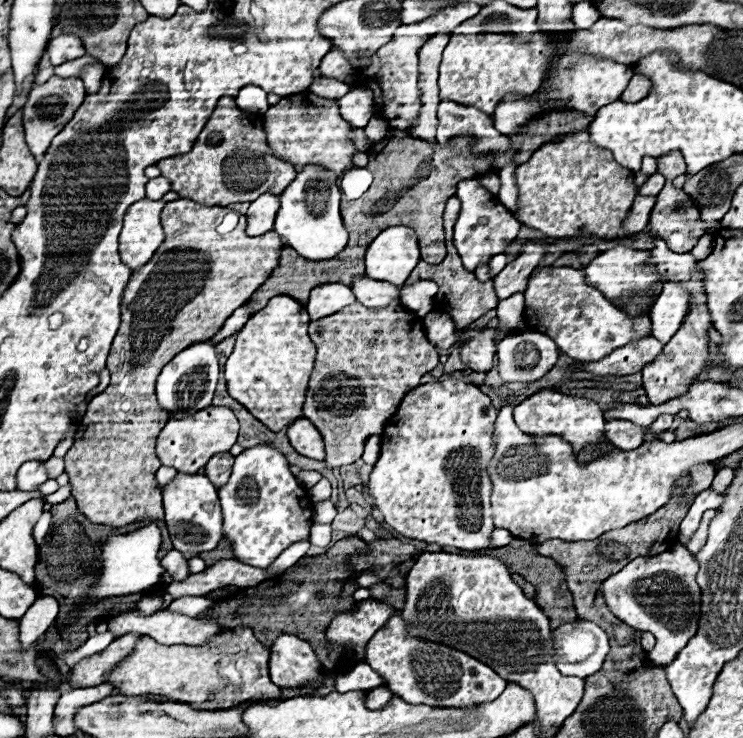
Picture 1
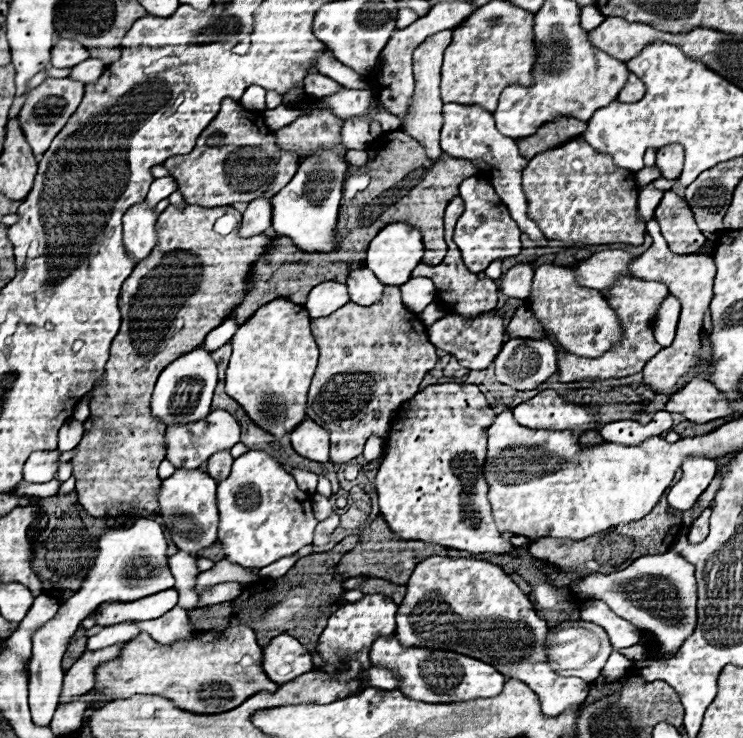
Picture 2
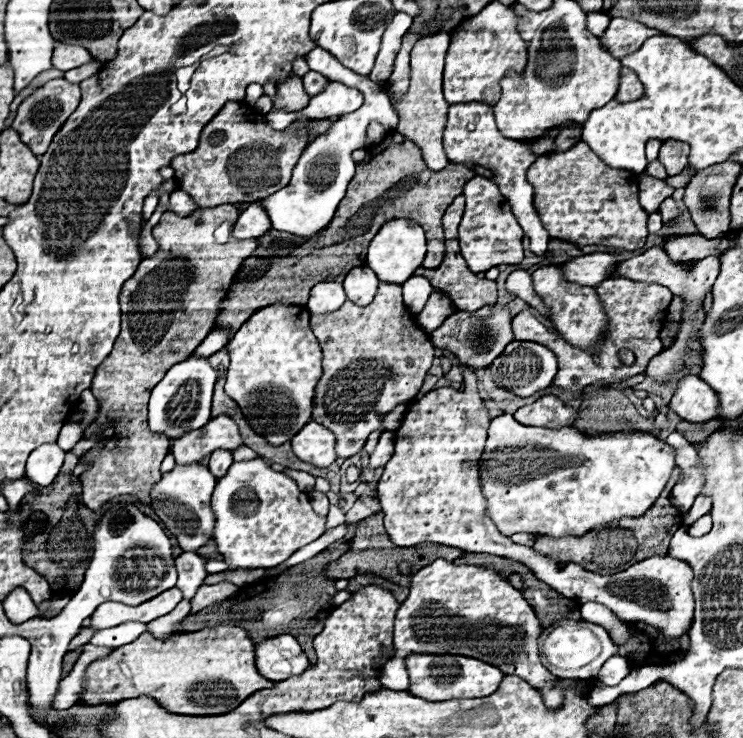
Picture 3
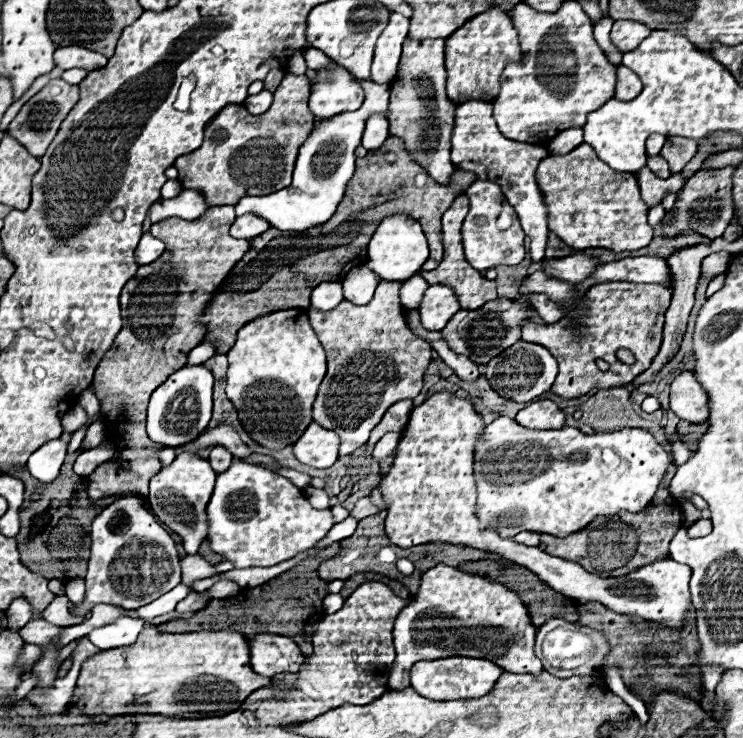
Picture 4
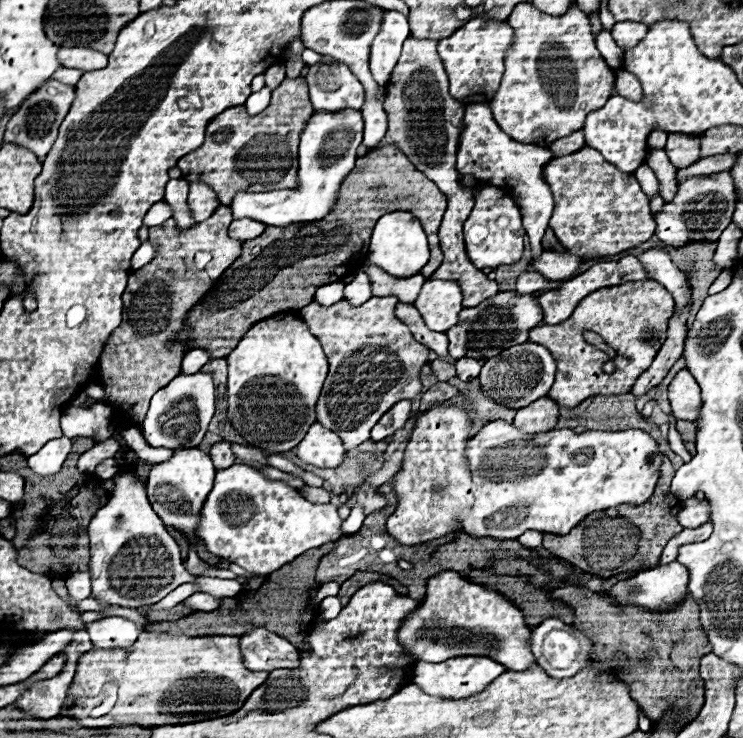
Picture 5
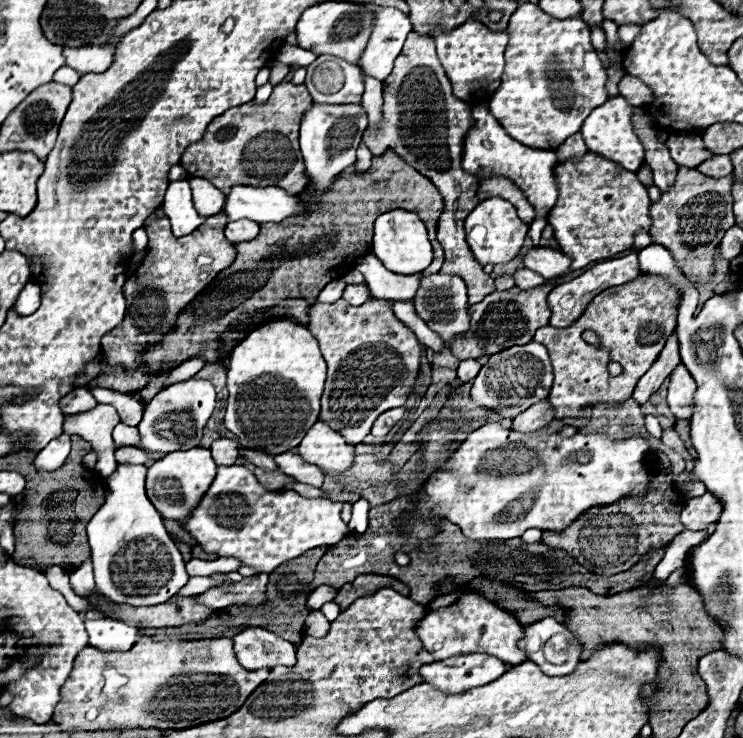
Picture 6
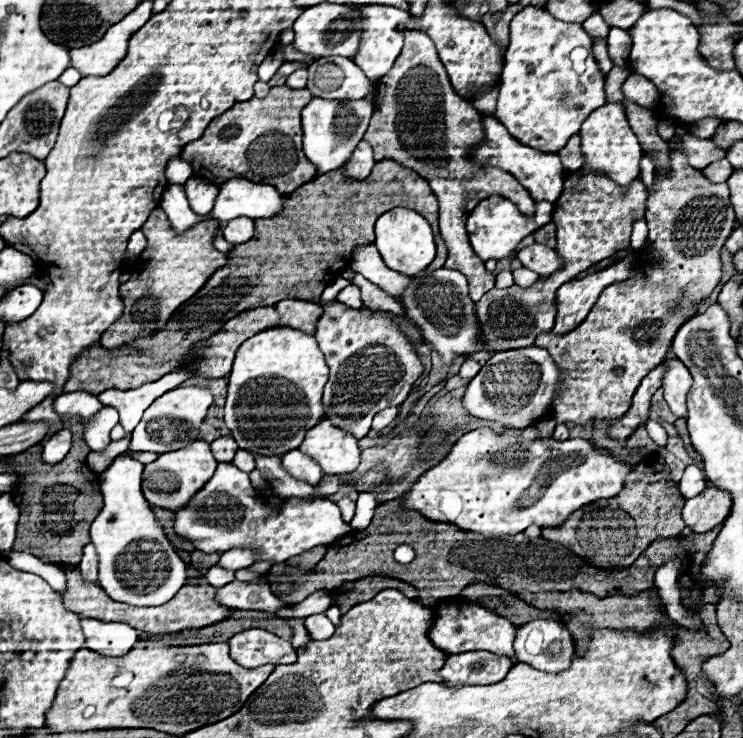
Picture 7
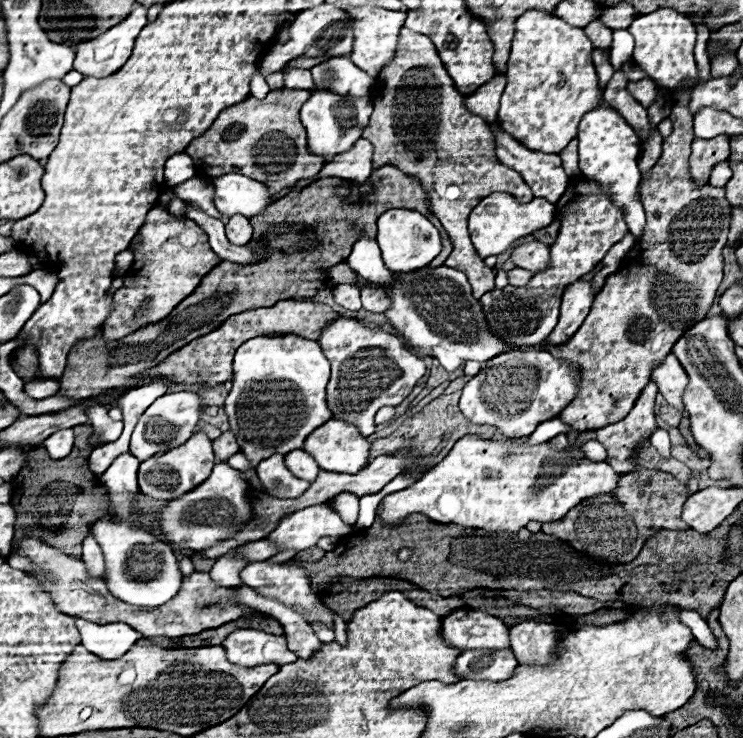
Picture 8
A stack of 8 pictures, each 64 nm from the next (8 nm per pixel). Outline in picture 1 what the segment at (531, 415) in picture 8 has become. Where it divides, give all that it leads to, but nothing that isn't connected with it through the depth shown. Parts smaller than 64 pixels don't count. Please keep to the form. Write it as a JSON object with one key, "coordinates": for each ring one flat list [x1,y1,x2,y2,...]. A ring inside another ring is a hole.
{"coordinates":[[520,332,498,342,498,372,504,382,542,378,558,360,556,344,542,332]]}

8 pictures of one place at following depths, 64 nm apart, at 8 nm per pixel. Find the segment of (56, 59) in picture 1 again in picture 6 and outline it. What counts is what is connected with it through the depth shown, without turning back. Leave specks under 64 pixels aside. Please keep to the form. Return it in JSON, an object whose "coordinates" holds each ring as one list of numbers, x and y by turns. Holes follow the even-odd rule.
{"coordinates":[[116,42,98,48,98,46,82,46,82,48,64,48,62,56,66,60,66,66,78,70,80,74,88,72,104,72,108,64,112,62,112,52,116,50]]}

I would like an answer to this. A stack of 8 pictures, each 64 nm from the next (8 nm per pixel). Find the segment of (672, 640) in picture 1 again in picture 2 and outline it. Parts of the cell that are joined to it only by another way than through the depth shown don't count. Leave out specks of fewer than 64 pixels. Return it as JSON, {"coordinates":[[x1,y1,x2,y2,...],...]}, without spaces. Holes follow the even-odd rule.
{"coordinates":[[666,552,654,556,642,556,634,560,628,568,608,574,608,576,588,576,576,582,578,590,588,598,604,600,608,608,634,624,640,630,648,630,656,636,656,660,670,660,678,648,692,636,696,628,696,578,694,564,690,564,682,554]]}

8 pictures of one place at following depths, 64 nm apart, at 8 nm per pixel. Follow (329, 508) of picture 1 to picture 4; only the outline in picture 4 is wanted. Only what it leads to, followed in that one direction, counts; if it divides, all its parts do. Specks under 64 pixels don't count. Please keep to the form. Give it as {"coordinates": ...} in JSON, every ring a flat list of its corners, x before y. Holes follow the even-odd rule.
{"coordinates":[[304,488,304,496,308,496,310,504,316,508,316,510,326,510,328,508,328,494,326,490,318,490,318,488]]}

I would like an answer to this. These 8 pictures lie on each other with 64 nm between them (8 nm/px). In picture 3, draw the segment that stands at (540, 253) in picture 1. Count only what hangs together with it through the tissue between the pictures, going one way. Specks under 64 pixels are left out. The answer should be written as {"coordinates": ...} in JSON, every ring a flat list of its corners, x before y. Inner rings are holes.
{"coordinates":[[514,270,508,278,506,278,506,290,518,298,522,298,526,304,530,304,532,308,536,308,538,312,544,312,544,304,540,304,540,298,536,296,536,292,532,287,530,272,528,270]]}

